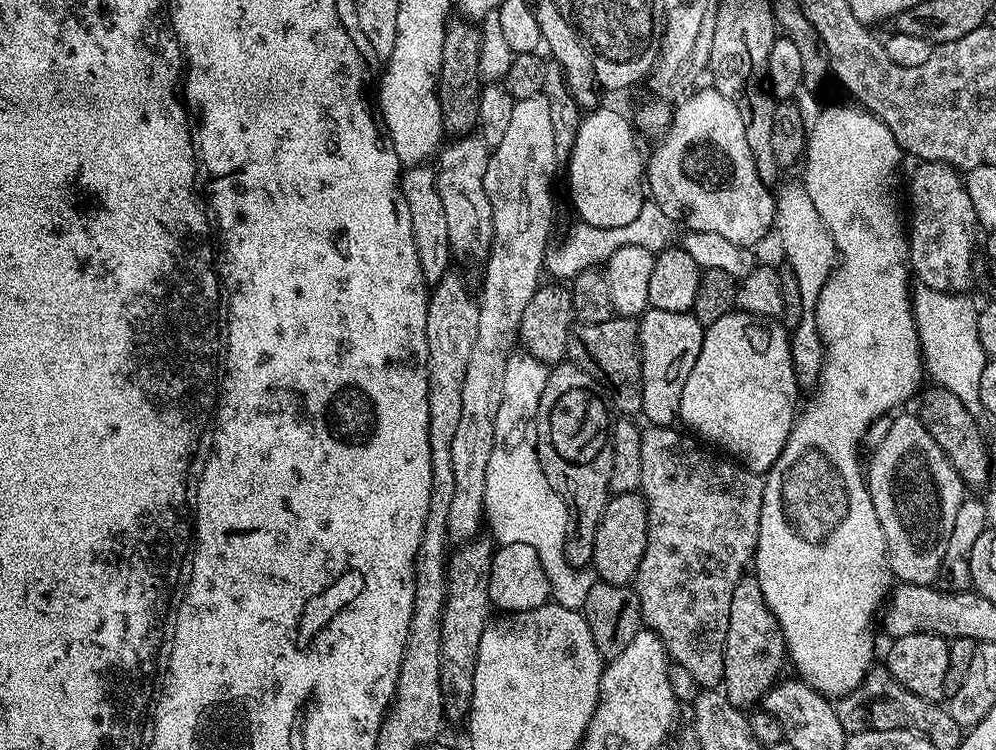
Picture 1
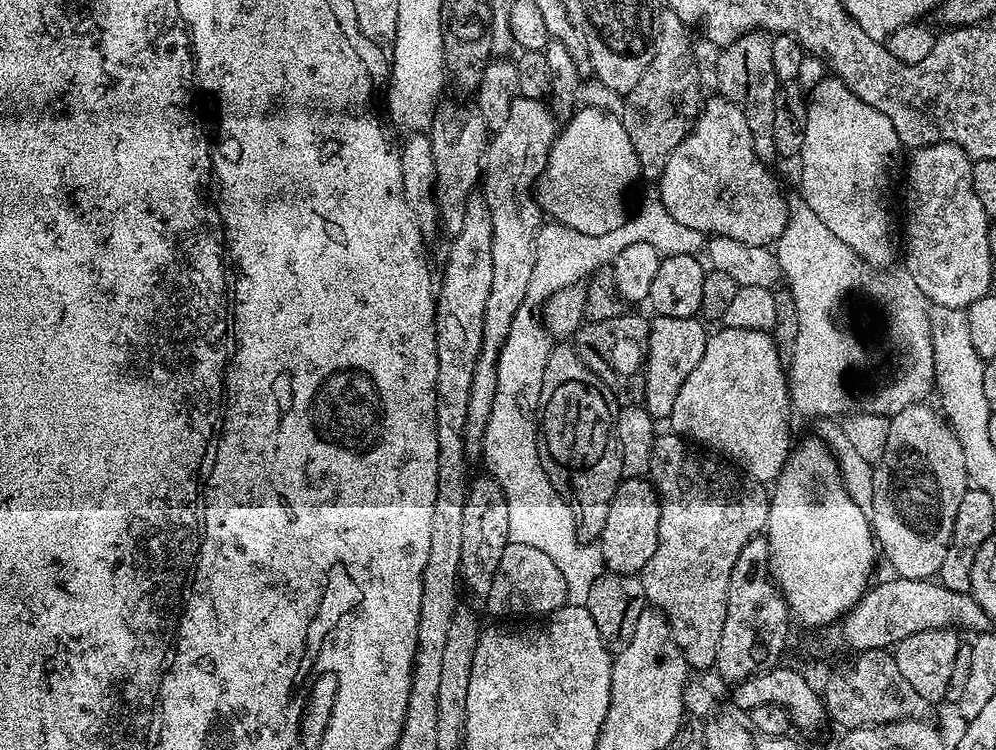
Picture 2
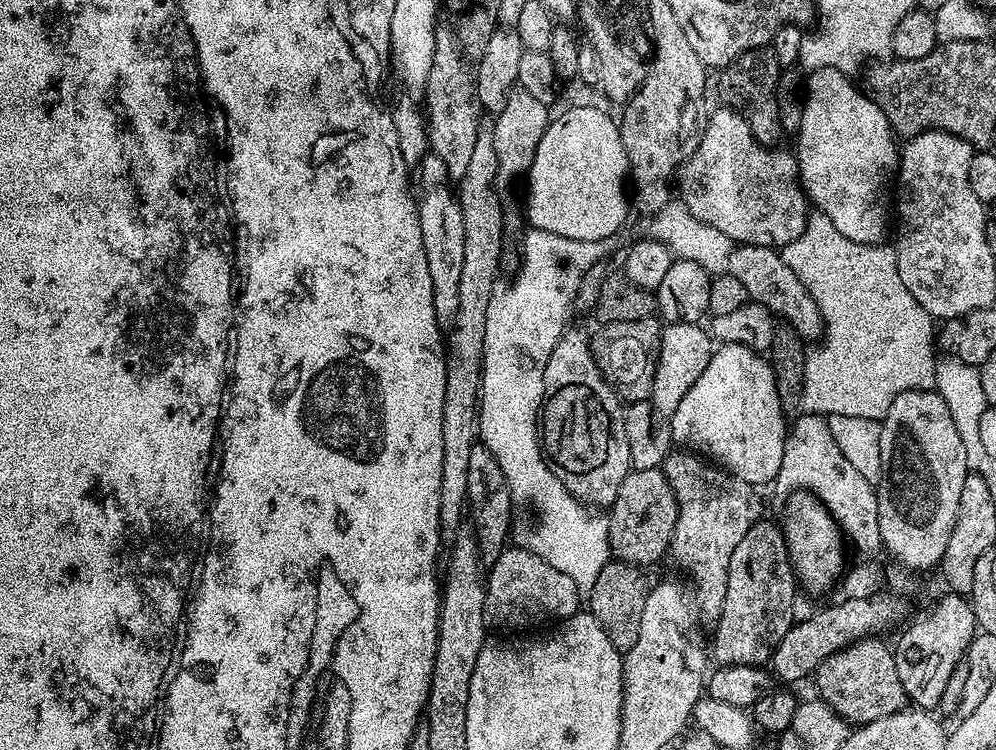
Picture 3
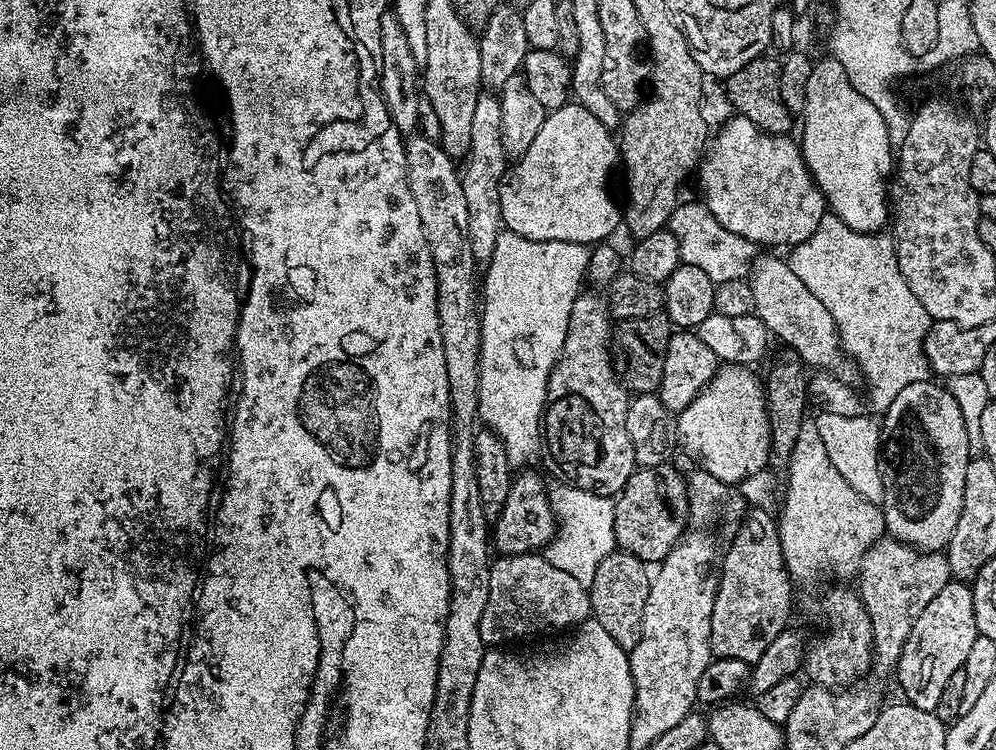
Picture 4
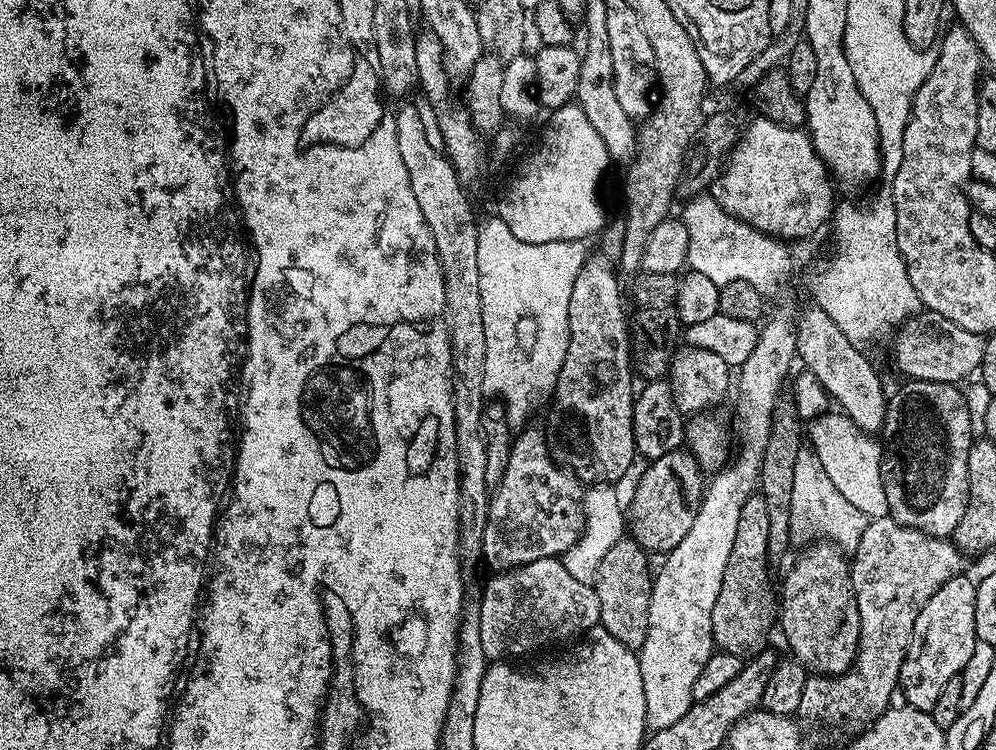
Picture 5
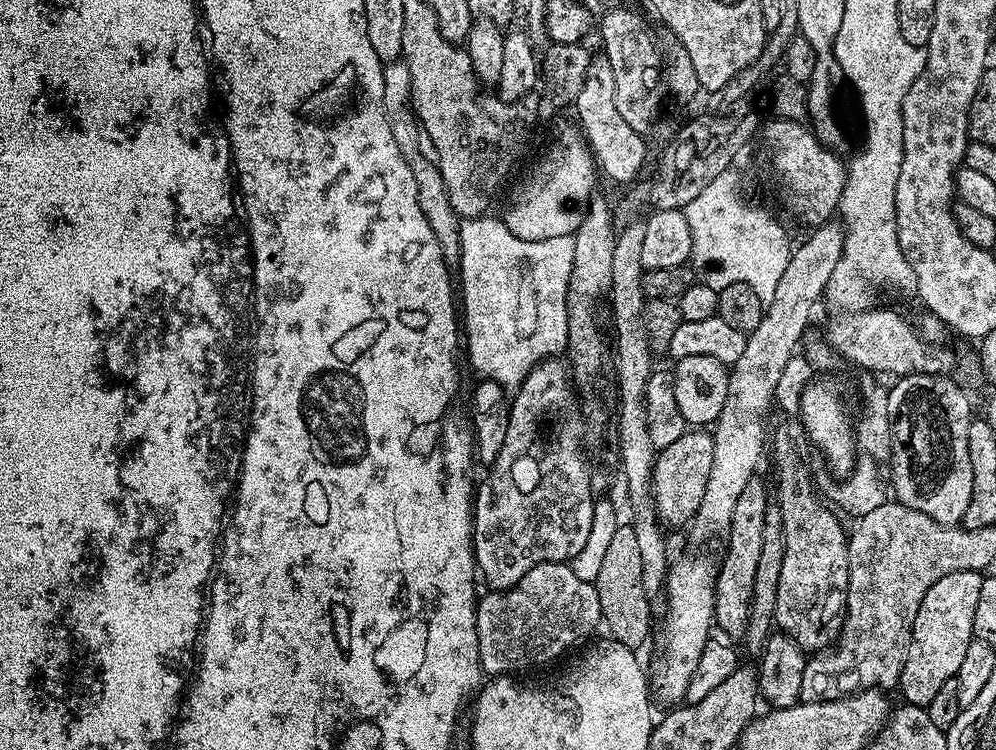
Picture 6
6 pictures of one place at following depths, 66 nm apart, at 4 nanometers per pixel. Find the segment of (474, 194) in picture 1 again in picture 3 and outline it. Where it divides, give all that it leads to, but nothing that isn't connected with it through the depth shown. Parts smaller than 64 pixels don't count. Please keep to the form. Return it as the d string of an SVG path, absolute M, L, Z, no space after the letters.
M437 27L434 34L434 62L430 66L430 74L424 83L422 95L428 103L426 123L431 155L446 162L446 170L452 178L461 178L466 174L482 123L482 109L476 93L476 73L465 63L465 58L451 27Z

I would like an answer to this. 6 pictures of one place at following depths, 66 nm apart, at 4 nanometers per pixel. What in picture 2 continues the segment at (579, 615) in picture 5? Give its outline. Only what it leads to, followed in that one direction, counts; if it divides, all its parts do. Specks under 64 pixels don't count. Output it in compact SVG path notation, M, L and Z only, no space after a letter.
M509 542L502 550L498 570L494 570L490 590L486 597L488 608L496 616L524 616L520 618L543 618L549 612L556 612L568 603L566 578L558 566L550 562L547 554L535 546L522 546Z

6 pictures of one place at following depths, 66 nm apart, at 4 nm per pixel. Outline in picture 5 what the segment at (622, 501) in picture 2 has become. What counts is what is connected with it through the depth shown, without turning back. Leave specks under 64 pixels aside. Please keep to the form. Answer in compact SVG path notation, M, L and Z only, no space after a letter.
M687 450L670 452L651 461L647 467L632 492L632 505L627 505L626 528L631 539L636 540L645 552L667 554L674 550L674 546L678 546L678 542L682 542L682 538L686 538L690 526L694 526L706 484L703 479L700 481L700 465Z

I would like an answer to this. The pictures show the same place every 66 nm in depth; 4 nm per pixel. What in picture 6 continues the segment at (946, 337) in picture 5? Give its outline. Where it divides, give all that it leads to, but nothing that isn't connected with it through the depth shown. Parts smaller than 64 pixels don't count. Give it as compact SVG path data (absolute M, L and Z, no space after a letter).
M873 306L863 312L849 312L837 315L837 320L828 328L826 341L837 357L846 359L865 368L865 373L885 372L891 378L913 376L925 372L931 376L947 373L952 364L952 352L948 348L939 348L936 344L927 344L916 333L916 328L908 320L903 320L892 308Z

